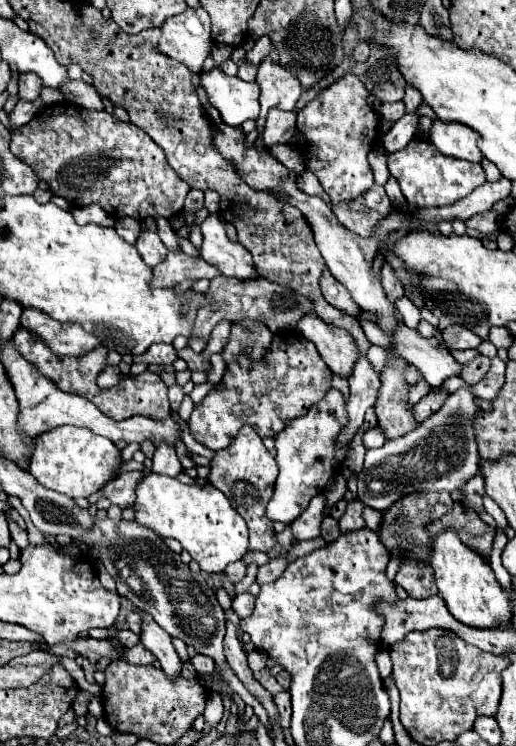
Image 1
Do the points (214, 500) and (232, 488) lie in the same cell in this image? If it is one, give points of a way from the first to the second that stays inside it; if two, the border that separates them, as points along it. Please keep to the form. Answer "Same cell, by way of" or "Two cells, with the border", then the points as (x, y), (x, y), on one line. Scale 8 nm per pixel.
Two cells, with the border (207, 483), (220, 490), (230, 501), (232, 508), (246, 521), (249, 532), (247, 552)

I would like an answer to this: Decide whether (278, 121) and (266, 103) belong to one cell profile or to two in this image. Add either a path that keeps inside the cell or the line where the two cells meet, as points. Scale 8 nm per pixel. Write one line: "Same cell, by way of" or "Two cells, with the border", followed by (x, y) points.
Two cells, with the border (261, 131), (263, 131), (263, 129), (265, 128), (268, 112), (272, 108), (277, 108), (283, 111), (295, 111)

